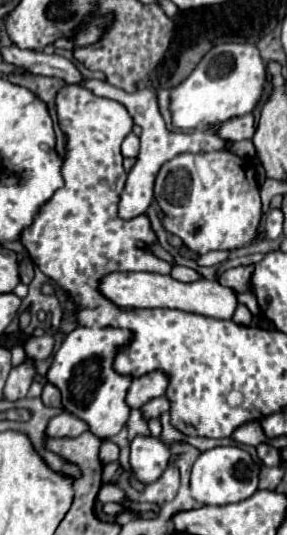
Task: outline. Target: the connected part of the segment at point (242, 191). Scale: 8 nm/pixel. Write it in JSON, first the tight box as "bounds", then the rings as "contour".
{"bounds":[155,150,265,254],"contour":[[[229,150],[201,154],[201,158],[207,162],[209,174],[199,170],[201,168],[201,166],[197,166],[199,158],[189,152],[177,154],[173,160],[165,162],[161,166],[161,170],[155,178],[155,200],[165,214],[163,228],[169,234],[179,236],[183,240],[183,244],[197,254],[207,254],[211,250],[239,250],[239,248],[247,248],[251,244],[265,240],[265,234],[259,232],[263,210],[261,210],[261,198],[259,198],[259,190],[257,190],[259,184],[257,184],[253,164],[247,158],[241,158]]]}

